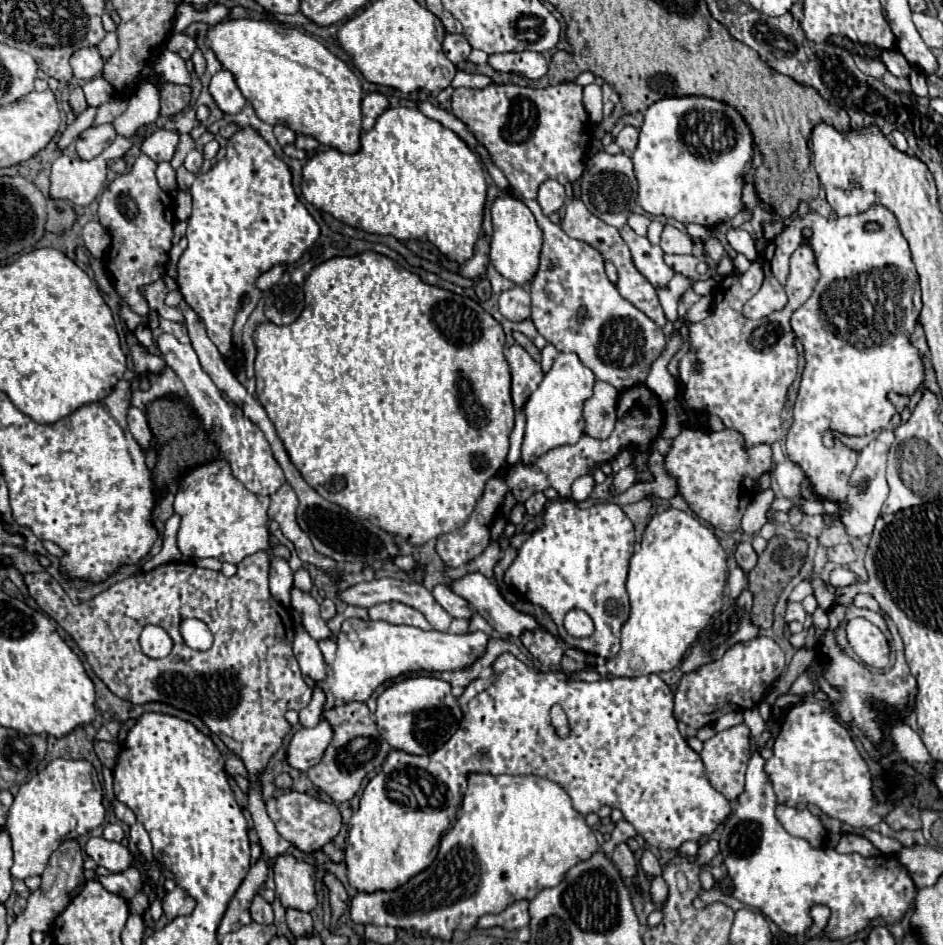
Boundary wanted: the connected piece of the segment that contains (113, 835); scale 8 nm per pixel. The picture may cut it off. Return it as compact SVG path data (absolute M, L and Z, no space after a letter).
M108 824L104 826L104 838L106 840L114 840L114 842L122 842L124 838L124 830L120 824Z

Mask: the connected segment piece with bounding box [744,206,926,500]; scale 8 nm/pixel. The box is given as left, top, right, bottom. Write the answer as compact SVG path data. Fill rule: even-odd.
M874 206L864 214L844 216L844 218L834 218L834 220L824 218L818 212L808 212L806 216L794 218L774 240L770 240L764 252L764 262L762 262L764 284L746 302L744 306L746 318L762 318L786 306L784 282L788 276L788 260L792 252L798 248L798 244L802 244L802 230L806 226L812 228L810 246L814 248L814 254L818 260L820 280L814 294L806 300L806 304L794 310L790 318L796 338L804 344L806 366L802 372L798 398L794 404L794 422L786 436L786 450L788 450L788 458L796 462L804 470L804 474L810 478L810 482L814 484L814 492L818 492L818 496L828 498L828 500L844 500L848 478L850 478L850 472L854 470L858 454L846 446L826 448L822 444L822 436L826 430L832 430L844 436L864 436L880 428L886 428L890 418L896 414L896 408L886 398L886 394L894 390L896 394L912 396L924 384L926 370L924 370L922 358L918 350L910 344L910 334L920 314L920 308L914 306L918 274L910 256L910 248L904 236L900 234L898 222L894 220L894 214L890 210L882 206ZM868 222L878 224L878 230L872 230L872 232L866 230ZM850 340L862 340L866 342L866 348L850 348Z

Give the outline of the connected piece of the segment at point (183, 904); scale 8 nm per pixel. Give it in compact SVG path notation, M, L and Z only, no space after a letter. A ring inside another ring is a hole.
M174 888L172 892L164 894L162 908L164 908L164 916L168 920L174 920L176 916L190 914L194 910L194 900L190 900L190 896L186 896L186 892L182 892L182 888Z

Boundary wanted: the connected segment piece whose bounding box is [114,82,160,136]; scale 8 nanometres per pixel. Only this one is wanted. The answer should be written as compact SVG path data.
M154 82L140 84L138 90L130 96L126 112L114 120L116 132L120 136L132 136L140 126L152 124L158 118L158 108L160 108L160 94Z

